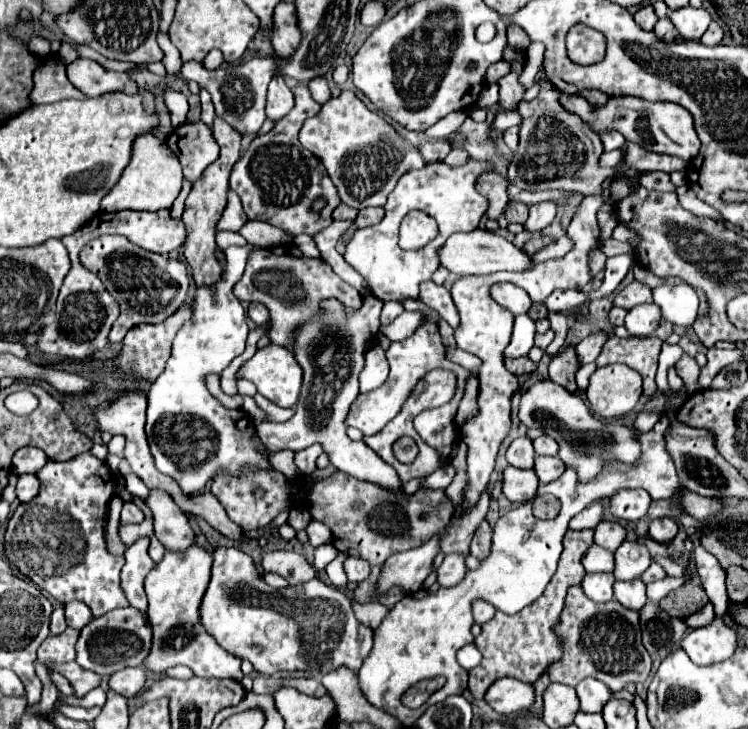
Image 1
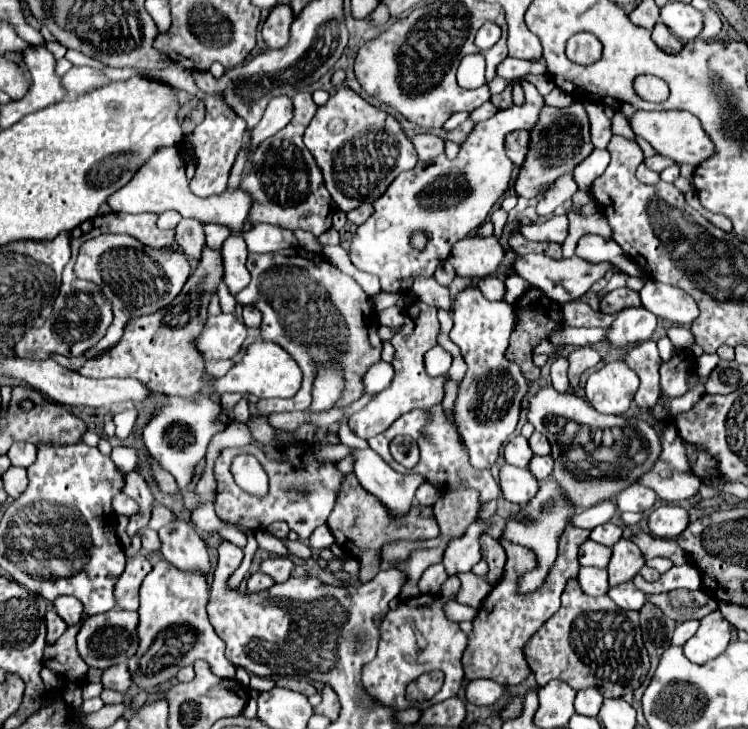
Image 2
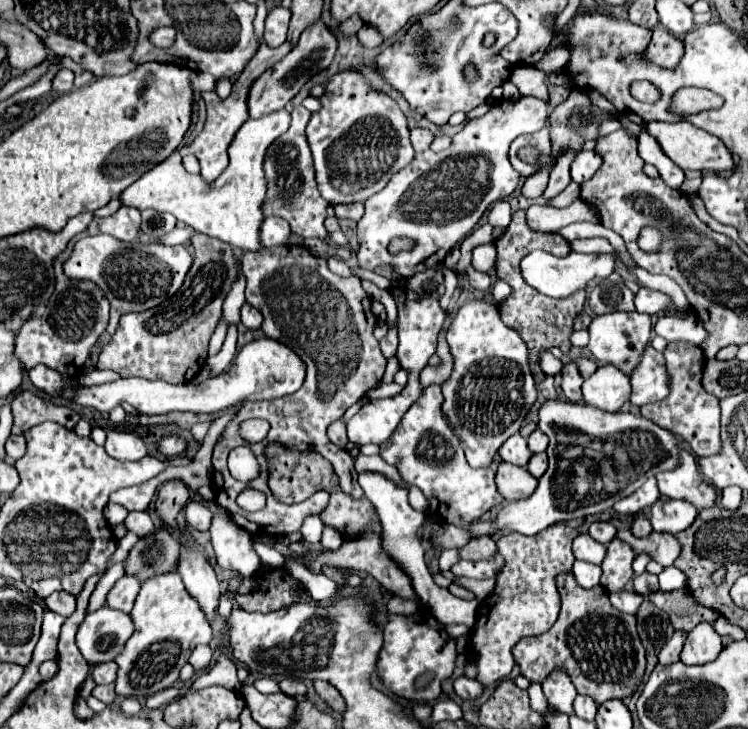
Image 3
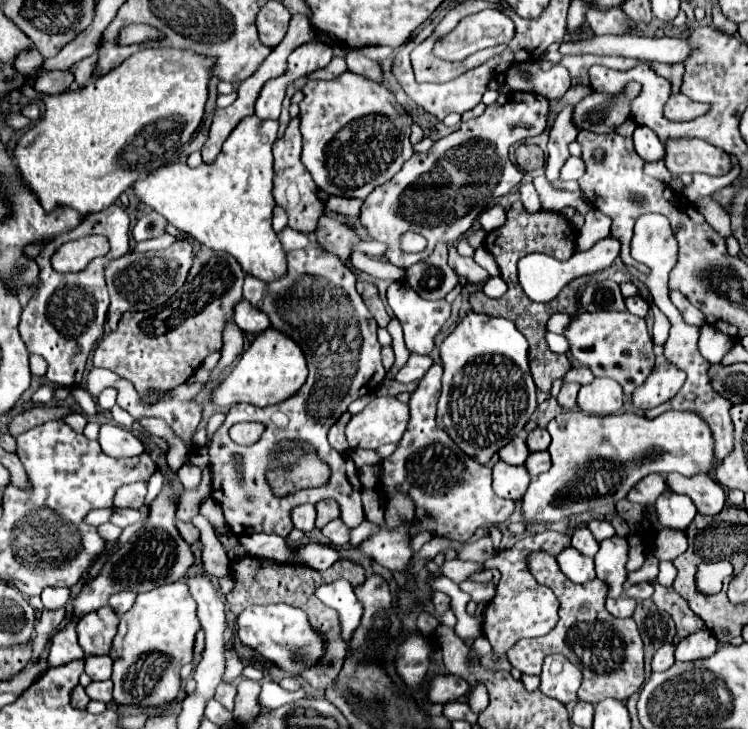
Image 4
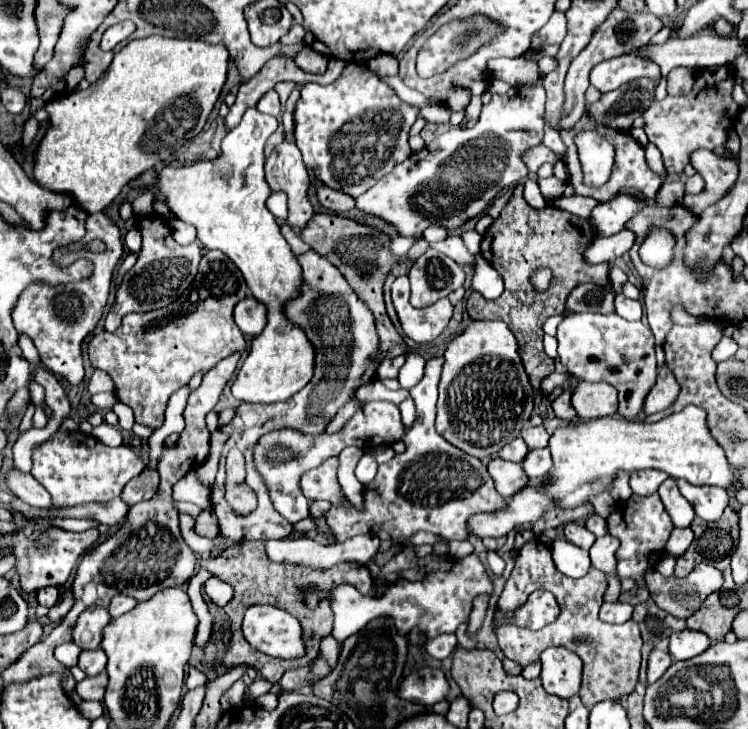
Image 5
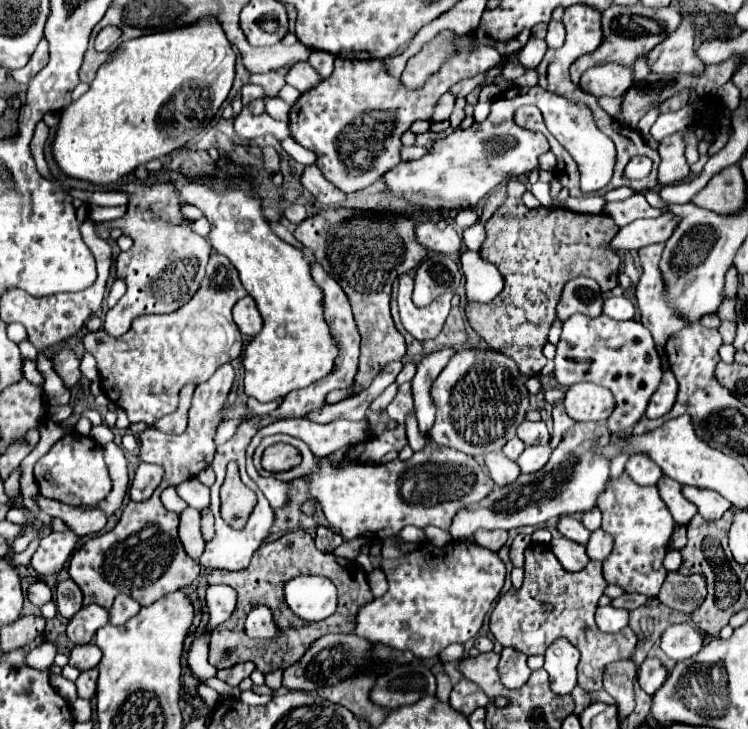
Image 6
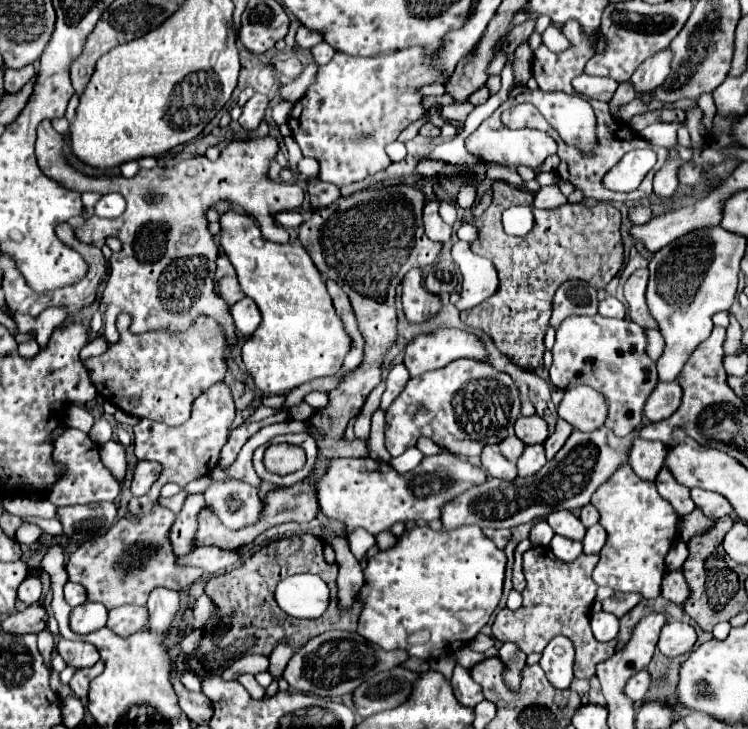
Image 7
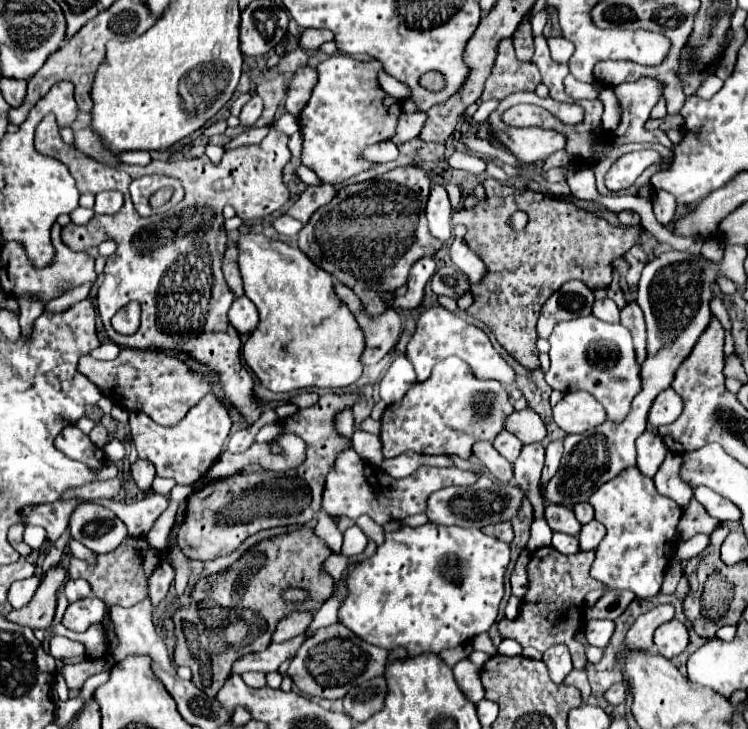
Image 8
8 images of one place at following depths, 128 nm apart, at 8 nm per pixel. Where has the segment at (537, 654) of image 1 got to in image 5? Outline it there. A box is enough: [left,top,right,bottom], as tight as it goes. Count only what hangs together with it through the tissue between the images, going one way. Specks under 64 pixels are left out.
[494,590,558,630]

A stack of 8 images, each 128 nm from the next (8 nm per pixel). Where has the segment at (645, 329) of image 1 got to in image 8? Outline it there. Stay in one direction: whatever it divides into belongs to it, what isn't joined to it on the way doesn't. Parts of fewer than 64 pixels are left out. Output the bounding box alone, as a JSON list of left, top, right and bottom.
[546,314,640,422]

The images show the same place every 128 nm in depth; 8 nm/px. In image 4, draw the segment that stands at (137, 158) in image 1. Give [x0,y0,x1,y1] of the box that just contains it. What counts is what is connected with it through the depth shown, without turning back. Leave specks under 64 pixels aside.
[134,116,288,284]

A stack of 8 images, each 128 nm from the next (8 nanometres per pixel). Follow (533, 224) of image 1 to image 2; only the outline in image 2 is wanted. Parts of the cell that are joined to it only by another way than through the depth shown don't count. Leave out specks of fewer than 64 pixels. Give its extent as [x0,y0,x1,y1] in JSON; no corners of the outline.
[536,174,578,218]

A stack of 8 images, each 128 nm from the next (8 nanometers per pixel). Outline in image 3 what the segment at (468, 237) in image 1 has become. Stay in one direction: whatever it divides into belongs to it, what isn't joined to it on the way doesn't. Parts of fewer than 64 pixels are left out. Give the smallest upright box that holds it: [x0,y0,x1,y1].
[472,242,614,298]

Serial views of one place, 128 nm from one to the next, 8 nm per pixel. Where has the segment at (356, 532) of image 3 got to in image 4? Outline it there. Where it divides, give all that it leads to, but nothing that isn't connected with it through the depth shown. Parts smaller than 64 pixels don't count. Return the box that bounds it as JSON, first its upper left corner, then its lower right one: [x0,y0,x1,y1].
[316,500,340,528]

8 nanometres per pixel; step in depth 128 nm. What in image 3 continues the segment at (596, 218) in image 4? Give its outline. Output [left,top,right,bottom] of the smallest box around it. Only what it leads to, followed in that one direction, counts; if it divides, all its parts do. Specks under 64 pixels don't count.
[572,238,614,254]

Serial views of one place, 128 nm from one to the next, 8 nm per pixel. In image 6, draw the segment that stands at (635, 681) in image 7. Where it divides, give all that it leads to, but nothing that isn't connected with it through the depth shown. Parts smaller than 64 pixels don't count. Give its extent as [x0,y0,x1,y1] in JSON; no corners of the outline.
[638,658,666,694]

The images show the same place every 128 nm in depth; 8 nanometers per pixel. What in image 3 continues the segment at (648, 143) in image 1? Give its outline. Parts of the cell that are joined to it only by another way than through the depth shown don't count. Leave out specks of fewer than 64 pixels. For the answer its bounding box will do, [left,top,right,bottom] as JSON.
[510,66,732,170]

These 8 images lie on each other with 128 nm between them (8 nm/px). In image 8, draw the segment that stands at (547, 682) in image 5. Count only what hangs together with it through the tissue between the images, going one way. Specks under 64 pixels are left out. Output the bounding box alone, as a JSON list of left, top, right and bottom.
[542,644,572,684]

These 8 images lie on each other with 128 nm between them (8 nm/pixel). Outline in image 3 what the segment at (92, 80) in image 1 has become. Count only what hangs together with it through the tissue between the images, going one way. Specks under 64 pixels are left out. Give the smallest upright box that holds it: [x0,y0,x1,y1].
[52,68,74,94]

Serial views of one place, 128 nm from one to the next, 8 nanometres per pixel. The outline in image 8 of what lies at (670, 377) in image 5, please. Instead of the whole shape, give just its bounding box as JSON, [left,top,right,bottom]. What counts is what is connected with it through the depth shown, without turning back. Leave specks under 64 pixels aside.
[648,388,682,428]

